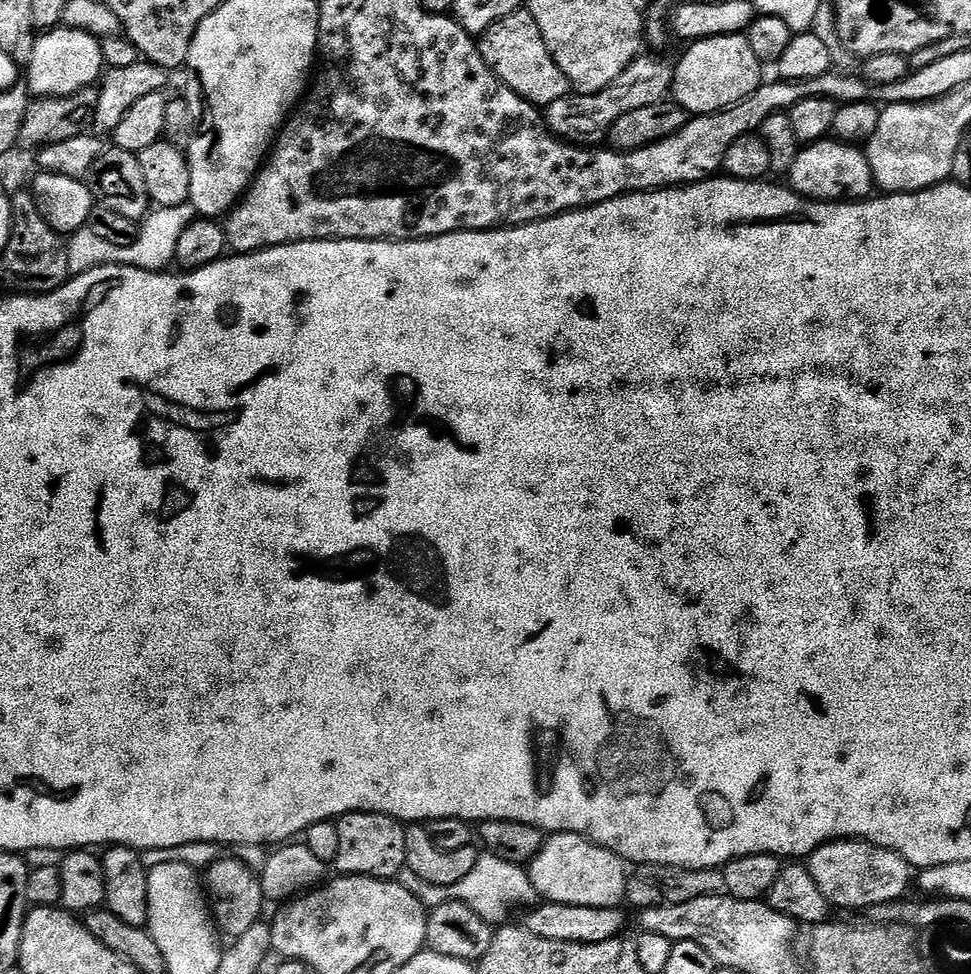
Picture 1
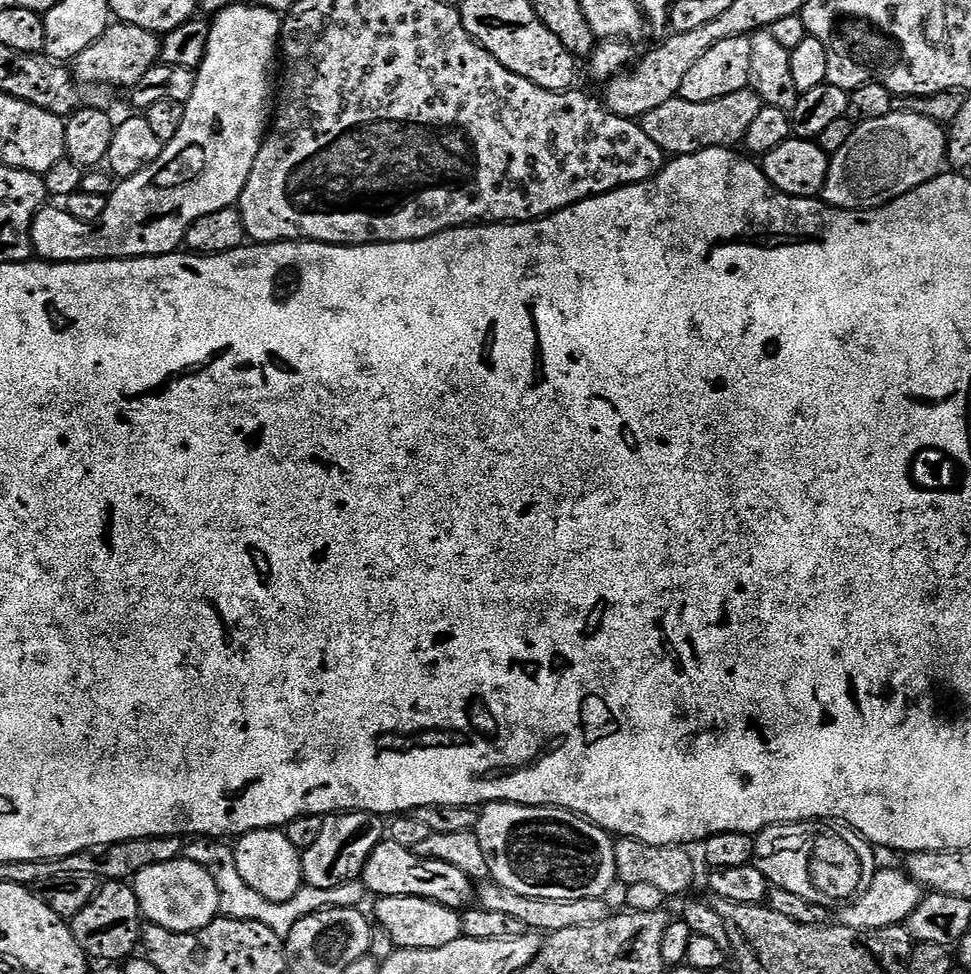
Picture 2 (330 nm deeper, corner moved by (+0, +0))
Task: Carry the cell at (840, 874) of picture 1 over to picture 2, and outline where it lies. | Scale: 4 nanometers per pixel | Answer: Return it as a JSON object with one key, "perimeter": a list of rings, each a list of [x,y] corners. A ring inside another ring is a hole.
{"perimeter":[[[805,820],[802,824],[771,824],[756,836],[754,863],[772,888],[788,890],[810,903],[831,909],[865,892],[878,870],[877,853],[859,832],[836,822]]]}

